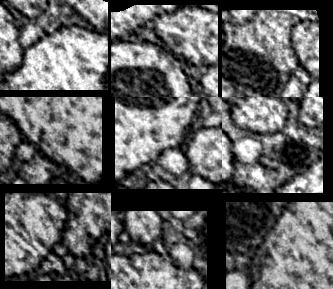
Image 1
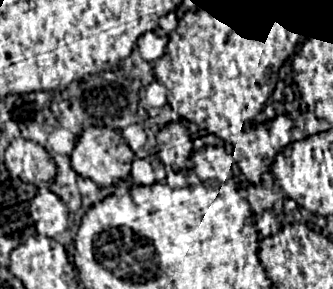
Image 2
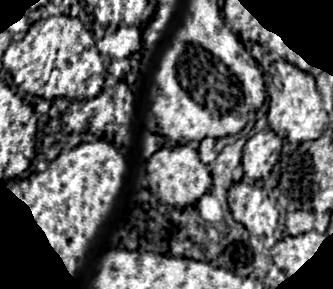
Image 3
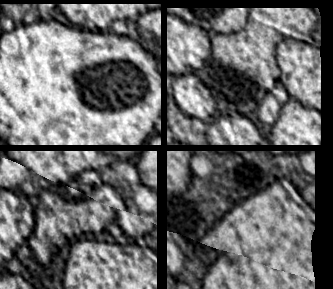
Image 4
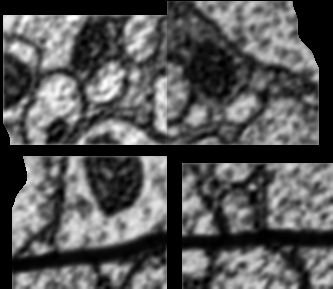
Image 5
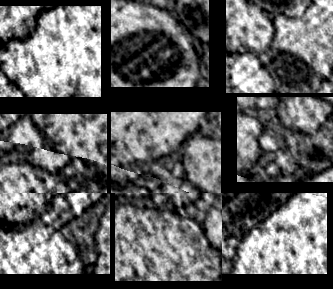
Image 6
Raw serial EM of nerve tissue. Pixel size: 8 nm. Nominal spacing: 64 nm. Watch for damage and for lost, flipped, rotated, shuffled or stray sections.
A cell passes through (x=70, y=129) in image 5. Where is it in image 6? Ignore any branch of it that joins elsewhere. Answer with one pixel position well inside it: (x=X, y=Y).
(x=236, y=25)

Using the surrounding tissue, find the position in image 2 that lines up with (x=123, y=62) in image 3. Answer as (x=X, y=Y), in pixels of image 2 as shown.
(x=263, y=198)

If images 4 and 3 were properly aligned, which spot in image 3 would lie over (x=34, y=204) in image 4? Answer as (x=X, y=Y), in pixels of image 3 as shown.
(x=107, y=86)

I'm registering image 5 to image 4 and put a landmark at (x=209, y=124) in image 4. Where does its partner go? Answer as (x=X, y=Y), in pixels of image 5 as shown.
(x=130, y=66)

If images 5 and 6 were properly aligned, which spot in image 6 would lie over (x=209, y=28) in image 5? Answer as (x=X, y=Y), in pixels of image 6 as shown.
(x=281, y=198)

